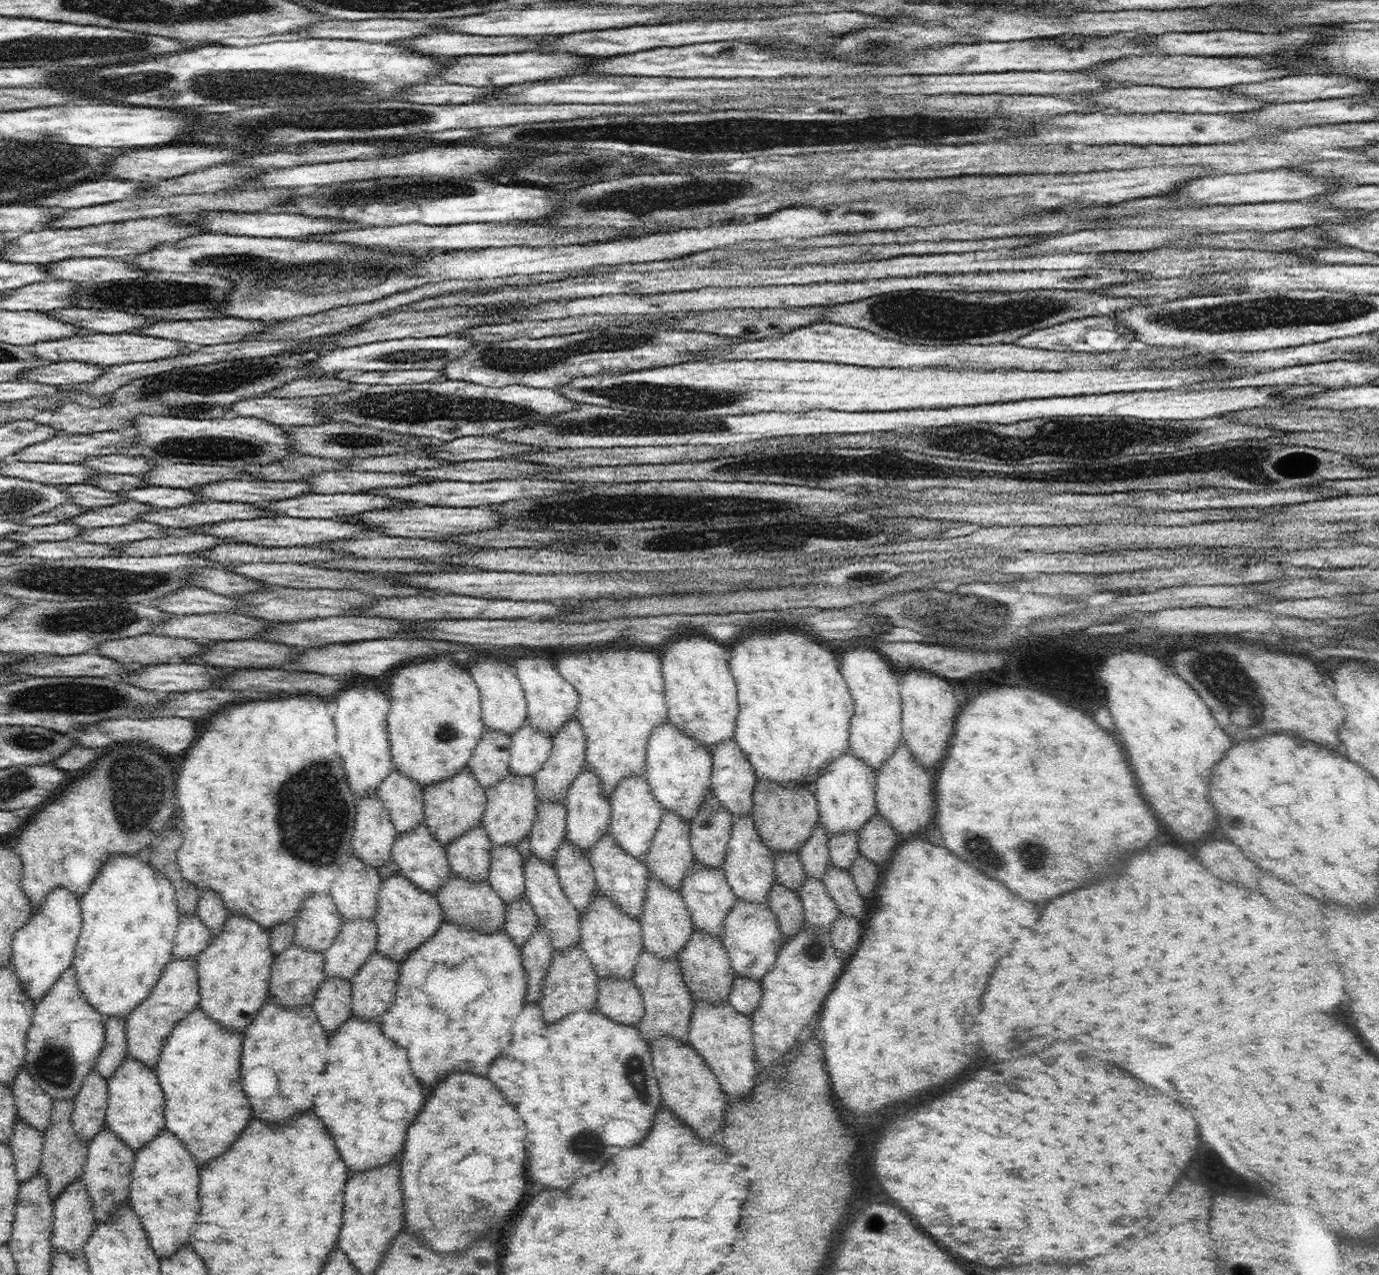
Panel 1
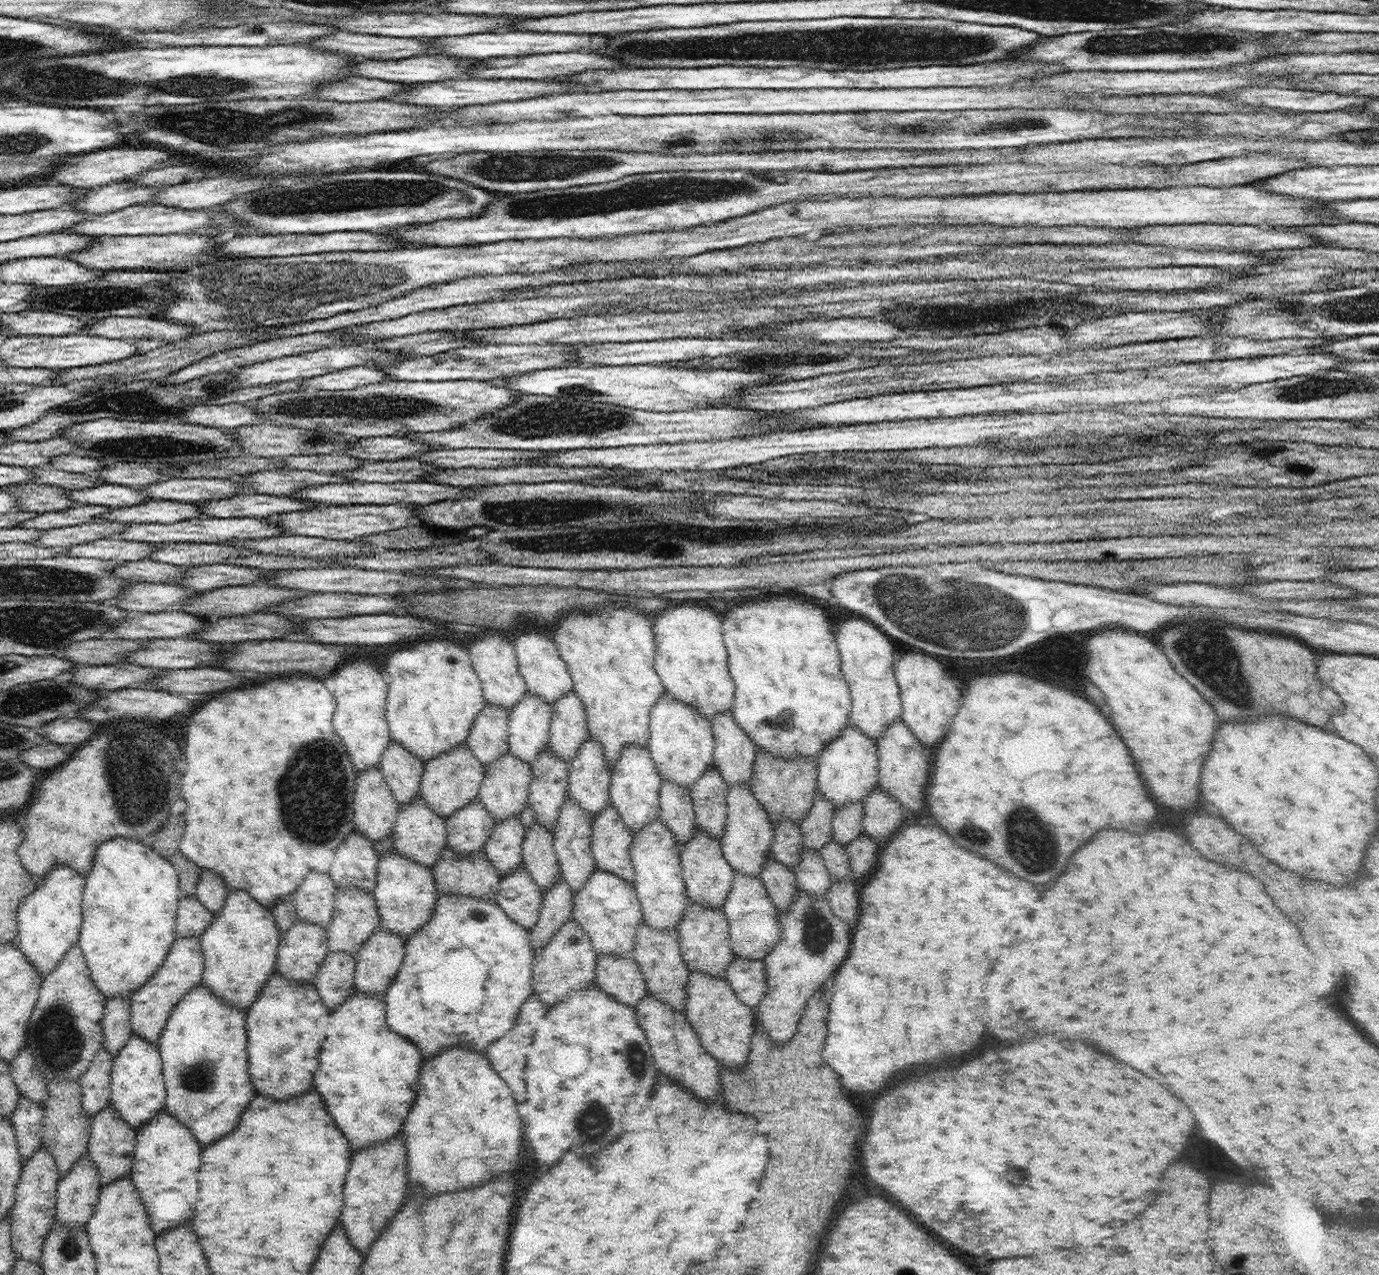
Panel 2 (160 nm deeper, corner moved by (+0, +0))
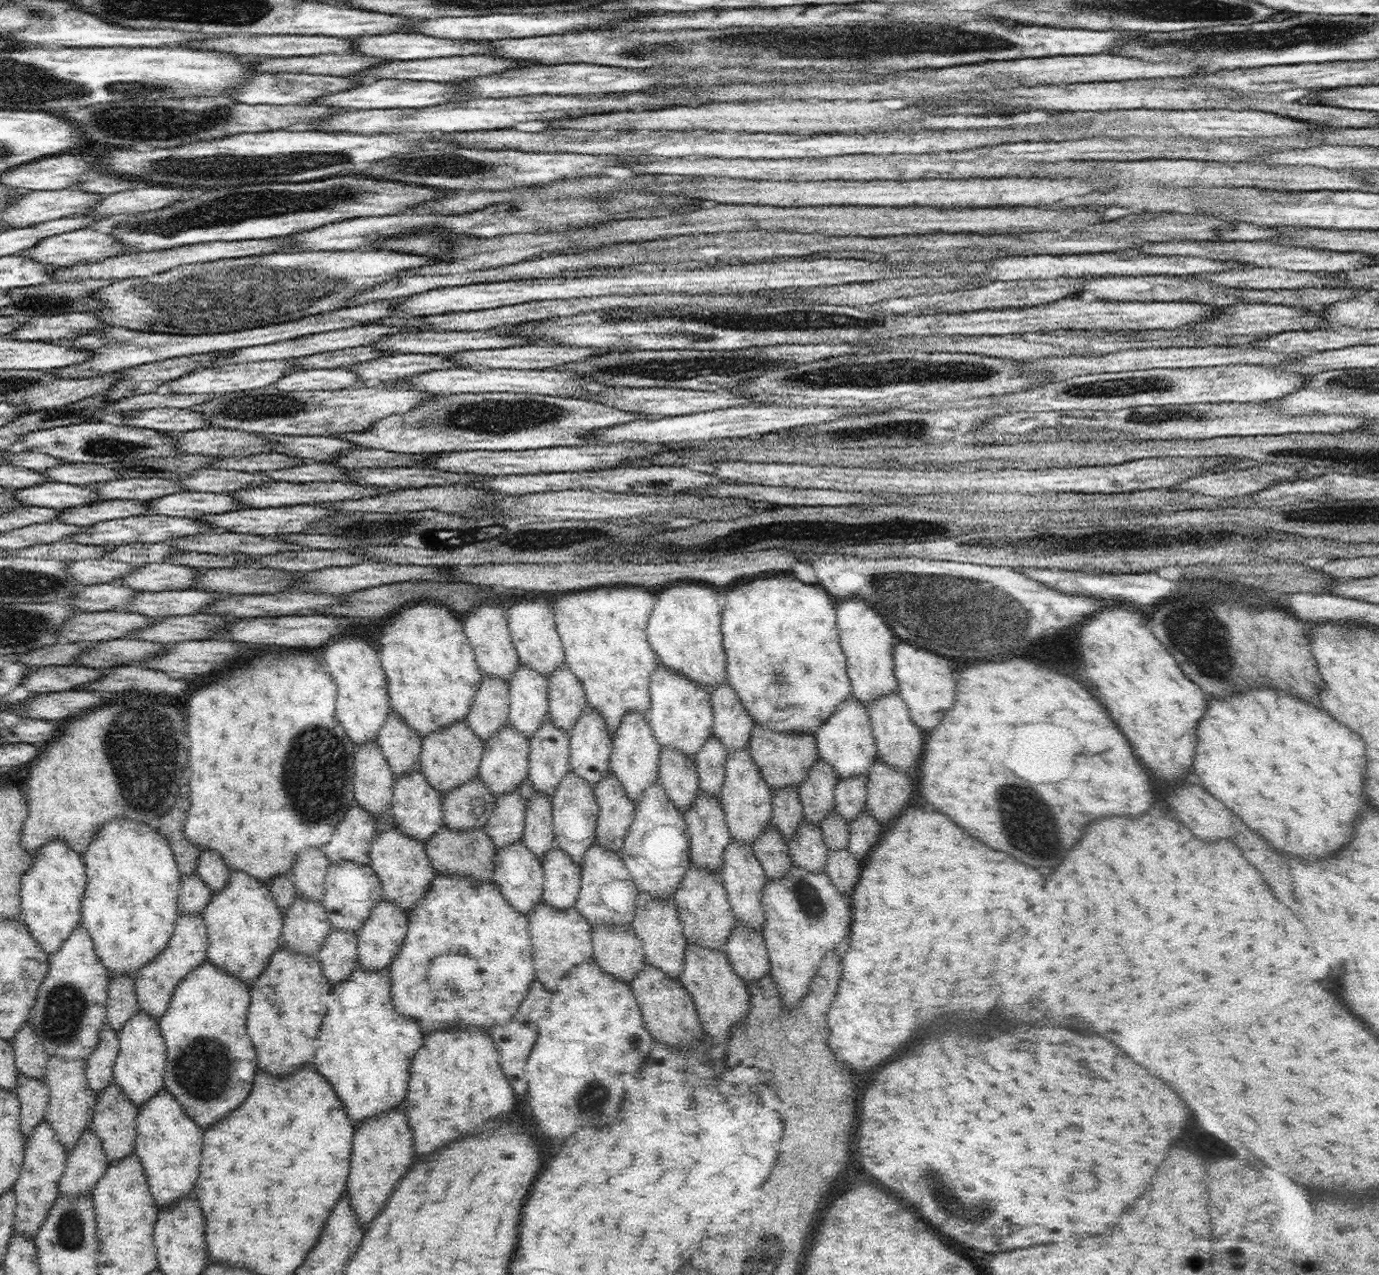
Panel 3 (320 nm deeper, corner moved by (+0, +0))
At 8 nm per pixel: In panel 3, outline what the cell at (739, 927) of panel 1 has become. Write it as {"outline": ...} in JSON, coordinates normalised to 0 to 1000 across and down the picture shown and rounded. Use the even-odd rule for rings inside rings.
{"outline":[[[530,657],[530,661],[526,664],[524,673],[523,685],[524,686],[524,694],[528,699],[531,715],[535,724],[541,725],[542,729],[553,731],[555,724],[555,714],[553,711],[552,703],[556,689],[551,675],[547,672],[546,664],[537,660],[531,660]]]}

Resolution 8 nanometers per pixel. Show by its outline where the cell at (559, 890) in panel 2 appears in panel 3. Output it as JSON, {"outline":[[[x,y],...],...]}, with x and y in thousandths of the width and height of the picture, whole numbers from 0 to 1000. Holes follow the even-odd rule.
{"outline":[[[402,664],[394,673],[394,683],[394,706],[402,713],[416,711],[421,697],[421,681]]]}

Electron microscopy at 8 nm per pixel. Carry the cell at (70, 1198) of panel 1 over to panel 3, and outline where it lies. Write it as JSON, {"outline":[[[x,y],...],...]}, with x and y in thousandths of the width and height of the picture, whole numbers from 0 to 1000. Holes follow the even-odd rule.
{"outline":[[[62,886],[49,906],[47,919],[43,927],[43,936],[59,939],[66,936],[79,914],[73,892]]]}

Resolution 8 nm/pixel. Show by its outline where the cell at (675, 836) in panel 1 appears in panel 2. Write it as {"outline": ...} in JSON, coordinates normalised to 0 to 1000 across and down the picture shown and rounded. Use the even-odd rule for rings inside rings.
{"outline":[[[481,613],[478,622],[478,640],[490,655],[493,665],[505,649],[501,620],[496,619],[489,613]]]}

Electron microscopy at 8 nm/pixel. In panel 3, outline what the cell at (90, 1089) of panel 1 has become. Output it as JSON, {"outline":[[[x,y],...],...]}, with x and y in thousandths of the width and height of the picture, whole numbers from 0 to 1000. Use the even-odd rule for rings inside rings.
{"outline":[[[78,800],[71,813],[72,818],[62,832],[62,845],[65,853],[69,855],[70,860],[80,849],[83,849],[83,836],[86,826],[86,810],[80,806]]]}

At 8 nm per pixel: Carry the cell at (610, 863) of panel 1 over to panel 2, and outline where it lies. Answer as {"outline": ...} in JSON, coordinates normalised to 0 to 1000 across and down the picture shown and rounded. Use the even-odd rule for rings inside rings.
{"outline":[[[444,630],[430,642],[429,653],[429,667],[432,679],[460,693],[460,680],[456,669],[460,654]]]}

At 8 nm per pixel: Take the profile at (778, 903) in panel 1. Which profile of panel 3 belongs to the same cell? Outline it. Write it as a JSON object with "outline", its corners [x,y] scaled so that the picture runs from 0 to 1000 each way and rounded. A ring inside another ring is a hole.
{"outline":[[[558,645],[555,647],[545,664],[557,690],[561,691],[572,685],[571,682],[575,678],[572,663],[561,645]]]}

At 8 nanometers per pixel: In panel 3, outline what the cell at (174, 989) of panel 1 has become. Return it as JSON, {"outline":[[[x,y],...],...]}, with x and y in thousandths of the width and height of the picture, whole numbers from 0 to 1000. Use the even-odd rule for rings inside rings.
{"outline":[[[145,716],[130,718],[120,744],[99,762],[98,777],[101,792],[116,800],[123,789],[128,773],[149,753],[151,741],[152,734],[147,718]]]}

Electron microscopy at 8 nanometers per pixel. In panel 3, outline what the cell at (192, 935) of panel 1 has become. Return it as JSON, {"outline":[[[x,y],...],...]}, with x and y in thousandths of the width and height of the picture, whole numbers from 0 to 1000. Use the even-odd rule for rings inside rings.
{"outline":[[[144,685],[131,686],[128,706],[130,717],[146,717],[154,702],[153,696],[144,687]]]}

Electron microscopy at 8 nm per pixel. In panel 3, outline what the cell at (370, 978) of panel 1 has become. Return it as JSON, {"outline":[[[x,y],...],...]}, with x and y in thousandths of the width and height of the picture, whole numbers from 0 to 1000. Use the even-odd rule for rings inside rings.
{"outline":[[[276,704],[269,714],[268,718],[264,722],[259,731],[260,756],[268,762],[275,762],[284,757],[286,748],[292,744],[295,729],[297,719],[289,710]]]}

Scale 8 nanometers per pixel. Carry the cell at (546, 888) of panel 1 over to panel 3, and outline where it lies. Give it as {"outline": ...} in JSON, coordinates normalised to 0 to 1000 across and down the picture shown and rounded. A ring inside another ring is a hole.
{"outline":[[[388,621],[381,629],[379,659],[394,678],[395,670],[402,664],[401,631],[396,623]]]}

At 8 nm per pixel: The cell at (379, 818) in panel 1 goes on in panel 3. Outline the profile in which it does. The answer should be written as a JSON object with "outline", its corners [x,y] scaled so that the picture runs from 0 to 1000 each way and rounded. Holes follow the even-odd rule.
{"outline":[[[273,581],[265,582],[259,586],[260,588],[257,591],[257,627],[258,631],[268,635],[273,642],[278,635],[284,634],[286,607]]]}

